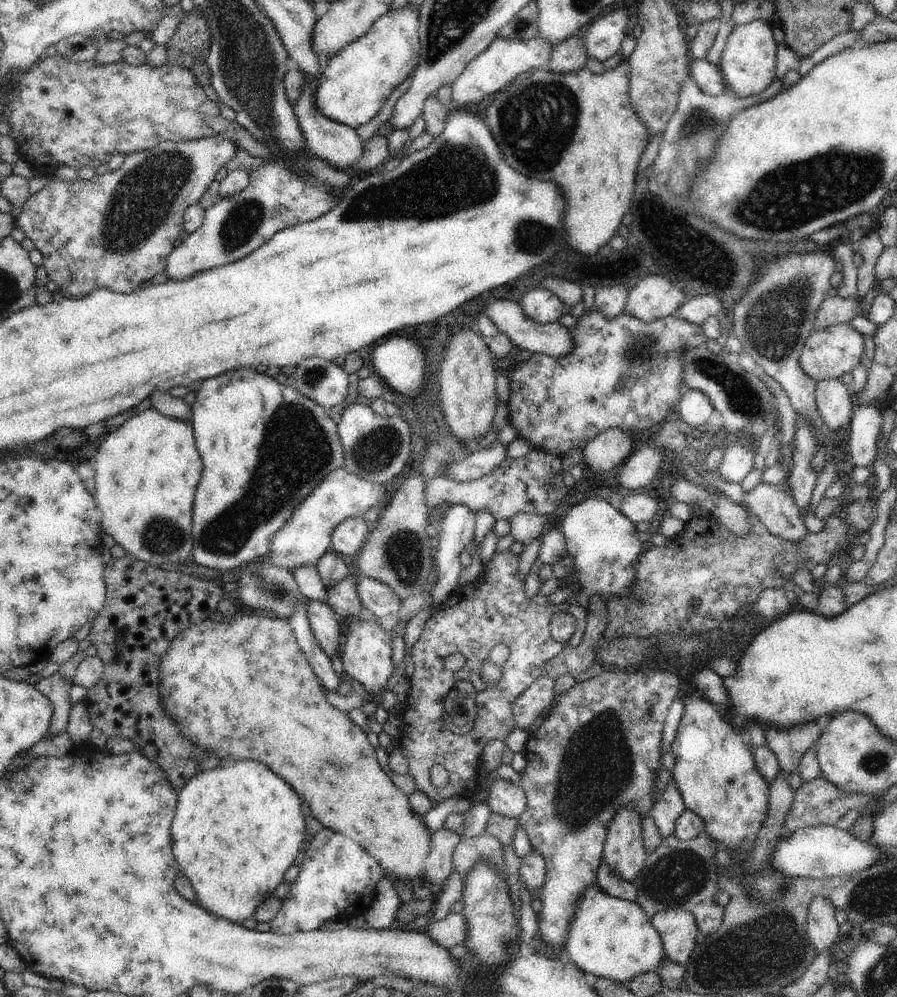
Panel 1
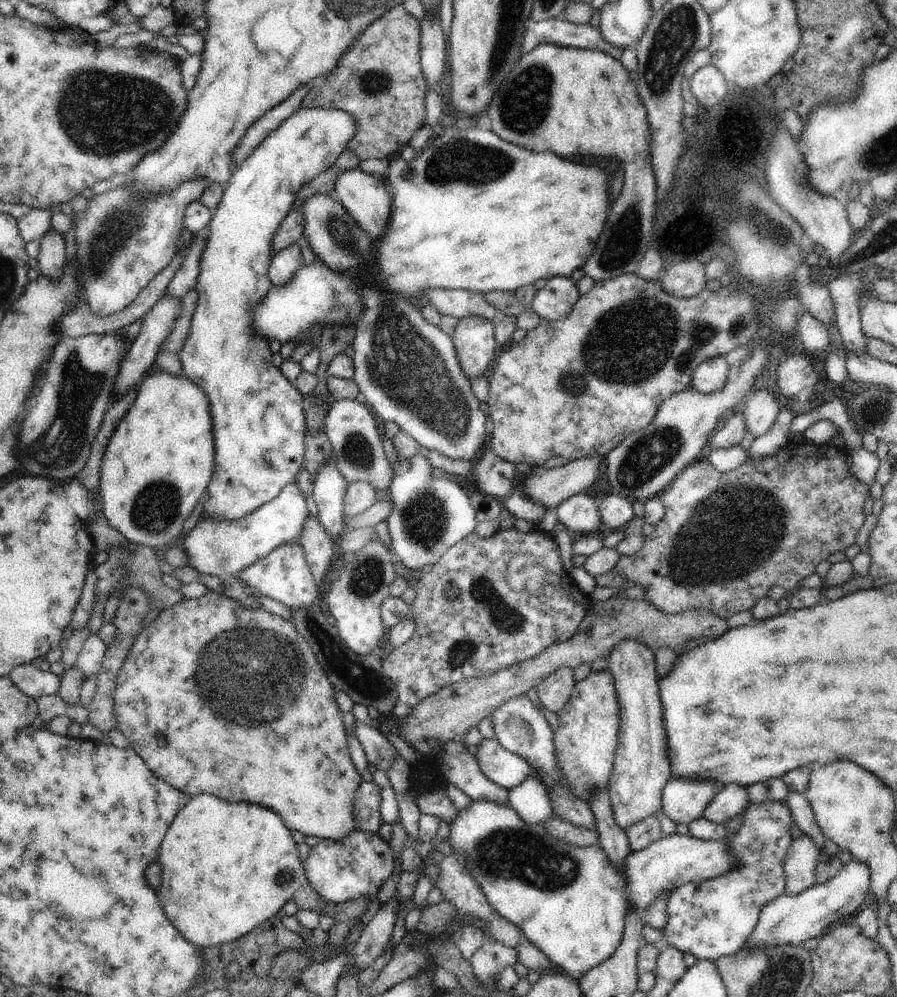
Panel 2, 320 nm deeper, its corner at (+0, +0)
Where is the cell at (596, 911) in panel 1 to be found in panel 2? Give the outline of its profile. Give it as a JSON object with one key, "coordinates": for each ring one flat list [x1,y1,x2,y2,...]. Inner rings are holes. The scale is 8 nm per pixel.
{"coordinates":[[488,799,471,801,449,824,450,835,443,847,465,859,468,874,483,890,493,910,515,924,534,946,573,978,581,979,589,970,607,961,620,946,625,922,631,911,644,912,661,895,686,883,699,883,727,873,735,859,727,854,727,840,703,841,675,833,664,835,641,851,632,851,616,866,599,843,581,847,547,831,547,822,528,824,512,805]]}

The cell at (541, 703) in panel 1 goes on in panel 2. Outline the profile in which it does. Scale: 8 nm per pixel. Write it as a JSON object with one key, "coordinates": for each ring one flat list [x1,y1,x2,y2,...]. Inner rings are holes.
{"coordinates":[[564,667,555,670,536,687,538,700,535,702,559,713,568,704,575,684,575,669]]}

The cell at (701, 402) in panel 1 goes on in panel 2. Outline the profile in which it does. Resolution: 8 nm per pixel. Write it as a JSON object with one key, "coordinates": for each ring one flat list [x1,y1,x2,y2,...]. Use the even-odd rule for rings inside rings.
{"coordinates":[[723,355,708,359,695,370,691,386,702,394,716,392,726,384,726,376,730,367]]}

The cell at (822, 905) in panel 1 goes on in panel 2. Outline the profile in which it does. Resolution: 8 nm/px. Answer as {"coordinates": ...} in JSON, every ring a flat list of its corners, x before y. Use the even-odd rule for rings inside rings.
{"coordinates":[[805,833,798,839,793,839,784,865,787,895,794,897,815,884,815,870,820,855,819,848]]}

